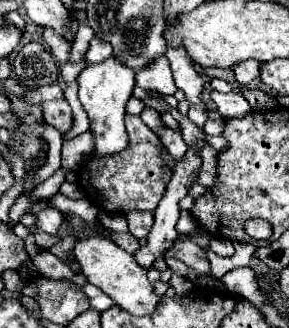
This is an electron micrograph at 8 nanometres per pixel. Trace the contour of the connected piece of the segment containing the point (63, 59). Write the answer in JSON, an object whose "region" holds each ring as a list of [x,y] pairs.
{"region":[[[45,28],[45,40],[43,42],[49,46],[51,54],[55,56],[55,60],[59,64],[67,64],[69,62],[69,56],[71,56],[69,48],[71,48],[71,44],[65,38],[61,38],[59,34],[55,36],[55,32],[51,28]]]}

